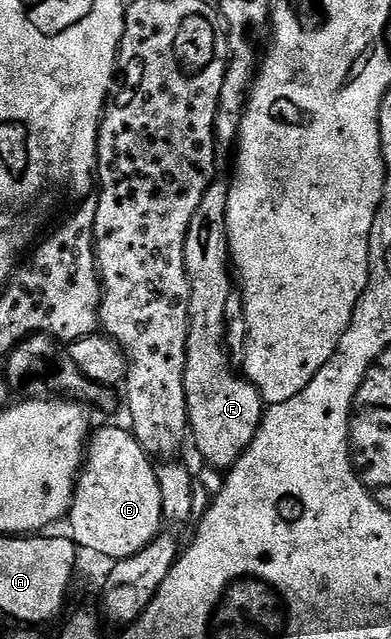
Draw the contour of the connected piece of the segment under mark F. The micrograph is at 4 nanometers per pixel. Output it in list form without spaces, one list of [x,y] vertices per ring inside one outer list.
[[[211,182],[196,213],[192,213],[192,225],[188,225],[188,237],[184,245],[184,265],[190,286],[190,324],[188,324],[188,341],[186,342],[186,368],[184,369],[184,393],[186,394],[186,417],[192,443],[214,467],[229,469],[236,460],[246,452],[248,445],[258,432],[262,423],[264,404],[262,394],[250,384],[249,379],[234,372],[232,362],[226,349],[226,306],[232,294],[232,256],[230,242],[226,239],[226,206],[228,205],[228,187],[225,182]]]

